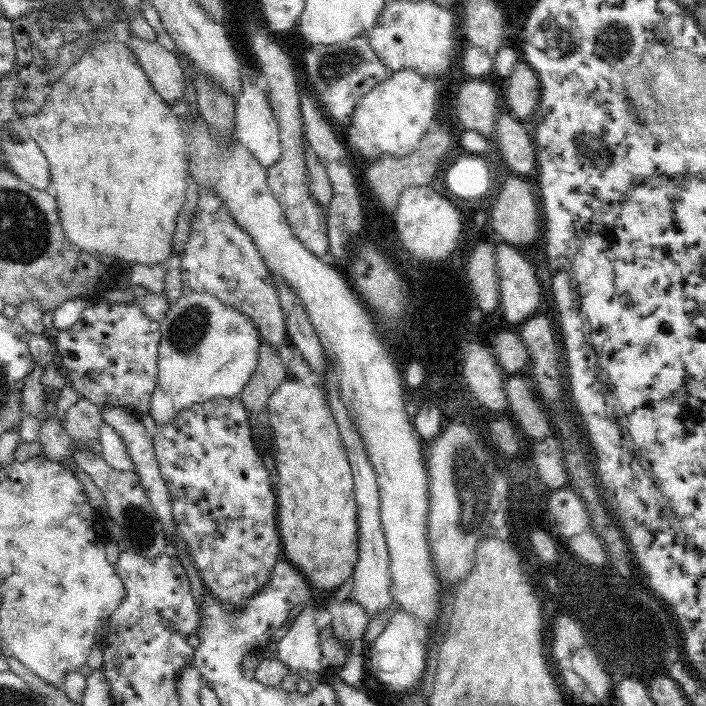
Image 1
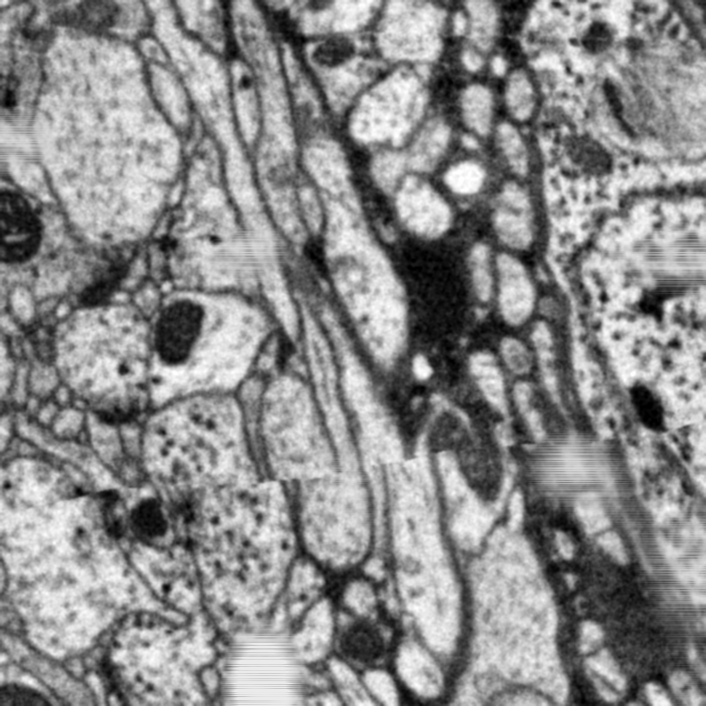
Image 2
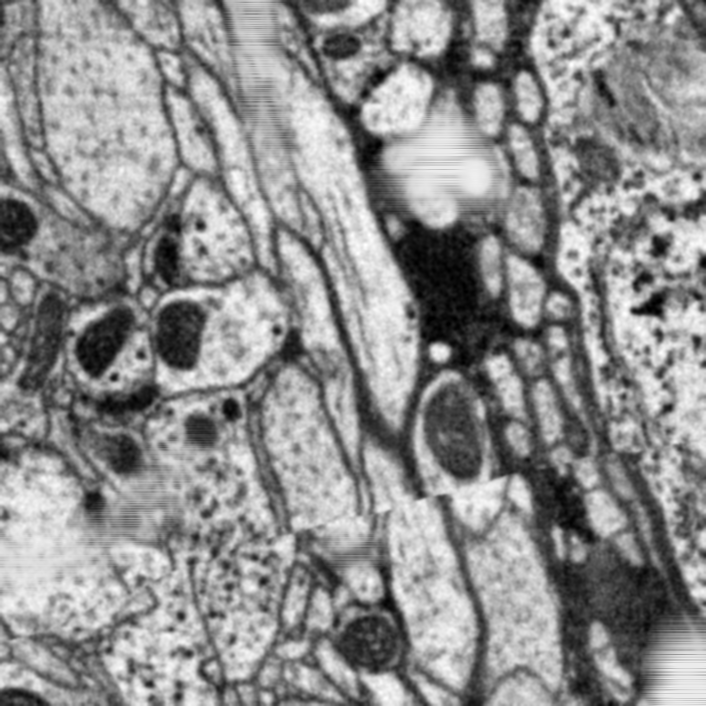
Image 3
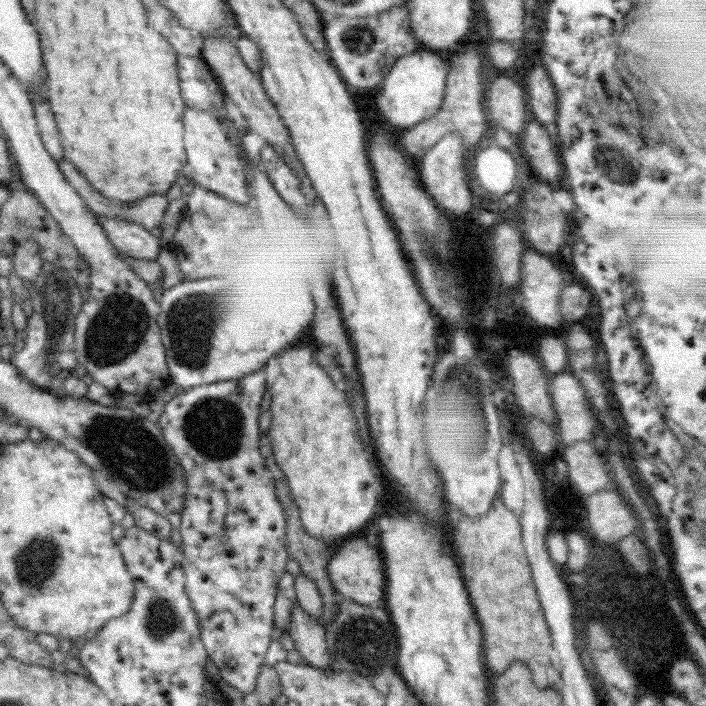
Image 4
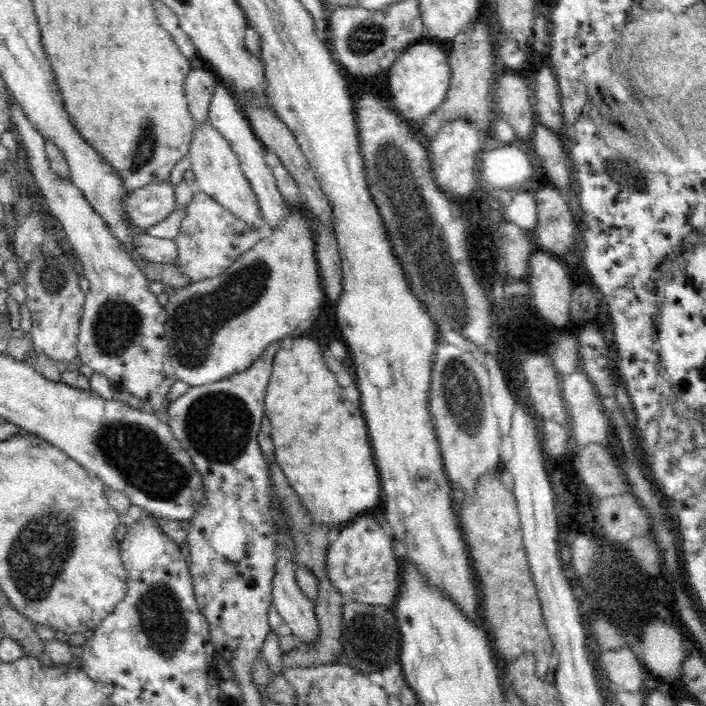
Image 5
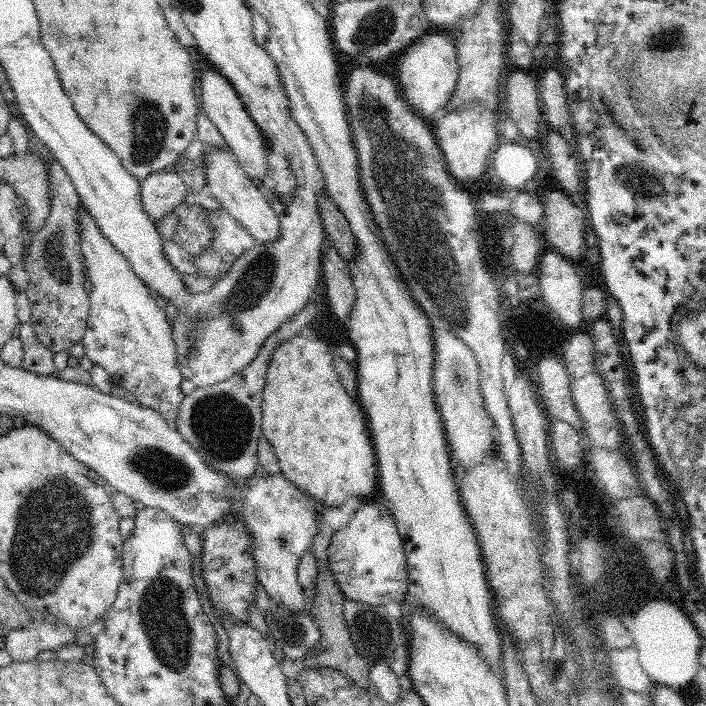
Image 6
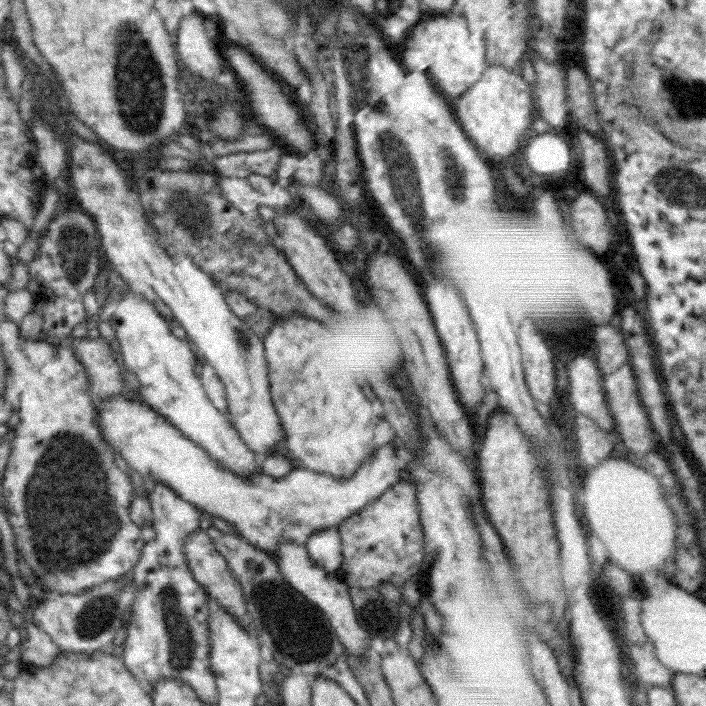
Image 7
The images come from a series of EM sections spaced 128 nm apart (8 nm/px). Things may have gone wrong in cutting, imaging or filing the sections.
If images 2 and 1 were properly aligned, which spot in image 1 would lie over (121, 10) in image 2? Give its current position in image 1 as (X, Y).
(132, 8)

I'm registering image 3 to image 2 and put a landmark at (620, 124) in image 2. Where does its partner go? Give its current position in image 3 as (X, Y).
(622, 125)

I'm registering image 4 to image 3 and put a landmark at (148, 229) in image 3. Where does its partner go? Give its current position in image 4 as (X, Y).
(157, 226)

